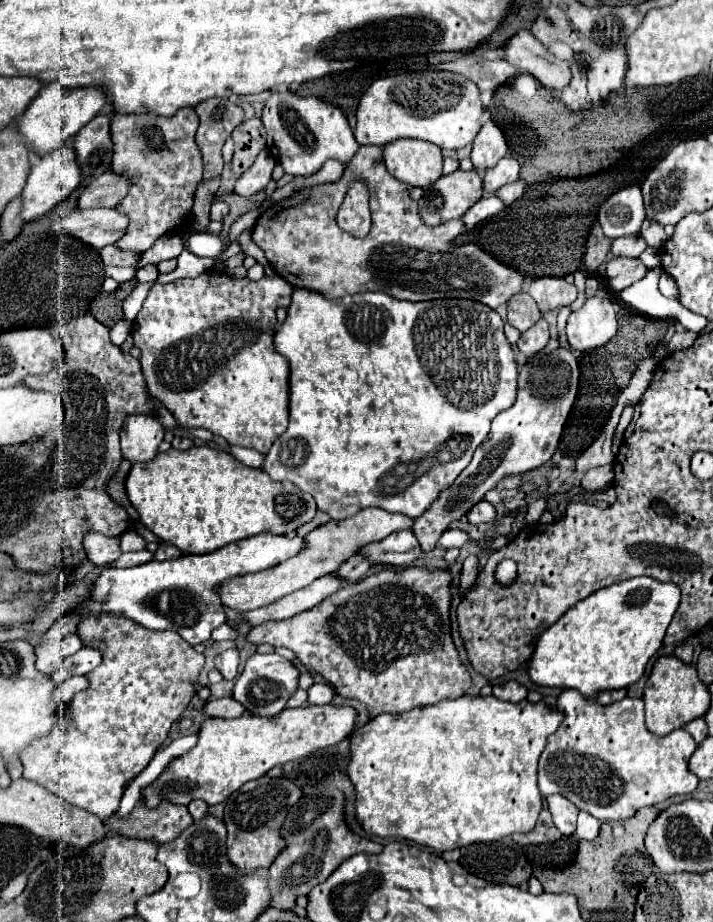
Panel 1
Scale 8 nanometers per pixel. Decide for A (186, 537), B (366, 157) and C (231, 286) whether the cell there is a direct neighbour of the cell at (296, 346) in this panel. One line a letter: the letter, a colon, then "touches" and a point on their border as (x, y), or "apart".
A: touches (293, 484)
B: touches (395, 297)
C: touches (288, 388)

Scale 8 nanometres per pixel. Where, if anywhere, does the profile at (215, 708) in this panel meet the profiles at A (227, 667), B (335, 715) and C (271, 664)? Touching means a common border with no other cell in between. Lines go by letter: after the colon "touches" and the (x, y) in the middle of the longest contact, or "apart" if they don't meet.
A: apart
B: touches (227, 717)
C: touches (240, 703)

